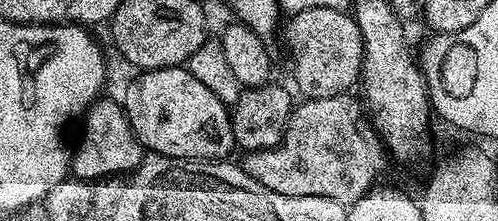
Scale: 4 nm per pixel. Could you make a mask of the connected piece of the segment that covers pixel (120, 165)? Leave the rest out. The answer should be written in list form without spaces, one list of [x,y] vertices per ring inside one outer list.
[[[106,98],[95,99],[81,120],[82,136],[78,139],[78,148],[73,148],[70,160],[70,169],[75,179],[105,179],[111,175],[129,173],[142,164],[144,148],[130,128],[125,106]]]

